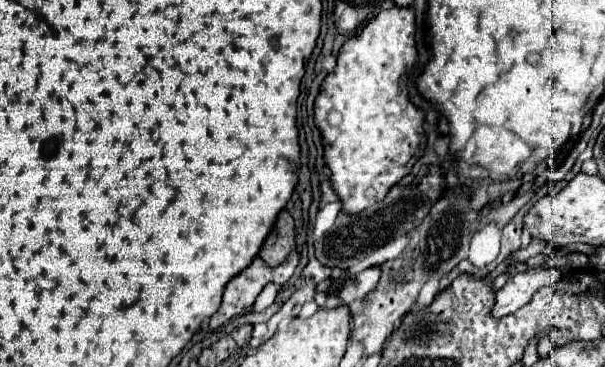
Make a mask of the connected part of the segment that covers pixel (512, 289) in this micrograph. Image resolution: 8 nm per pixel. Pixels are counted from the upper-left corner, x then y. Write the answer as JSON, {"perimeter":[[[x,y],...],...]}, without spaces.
{"perimeter":[[[538,265],[524,273],[510,277],[506,281],[506,285],[496,293],[496,305],[492,309],[492,315],[504,317],[504,315],[518,311],[532,299],[532,295],[538,289],[556,283],[560,277],[562,277],[562,273],[558,269],[546,267],[546,265]]]}

